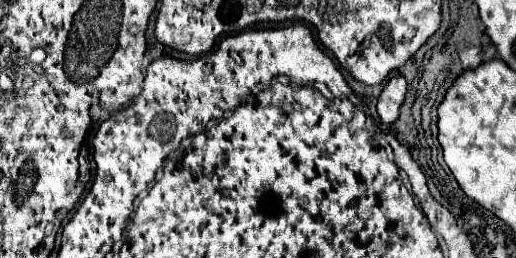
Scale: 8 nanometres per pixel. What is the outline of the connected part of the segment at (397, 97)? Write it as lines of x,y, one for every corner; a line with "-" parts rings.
396,75
392,77
382,95
378,97
378,115
382,119
382,123
390,125
398,119
398,113
400,113
400,105
404,103
404,97
406,97
406,91
408,91
408,83
404,77

